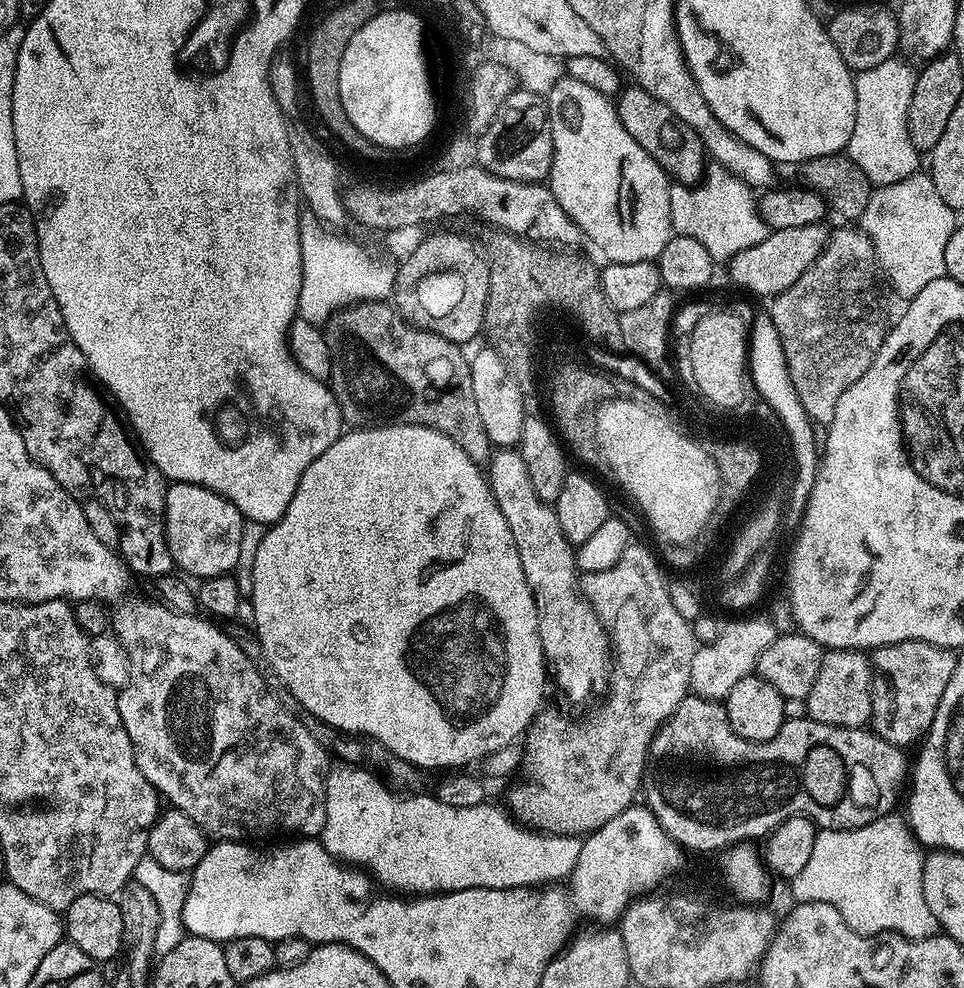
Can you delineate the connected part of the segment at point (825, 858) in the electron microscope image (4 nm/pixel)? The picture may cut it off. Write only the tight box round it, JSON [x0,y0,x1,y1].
[791,814,938,940]

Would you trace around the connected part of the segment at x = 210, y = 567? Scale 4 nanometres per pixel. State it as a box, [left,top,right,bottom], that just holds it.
[164,482,244,578]

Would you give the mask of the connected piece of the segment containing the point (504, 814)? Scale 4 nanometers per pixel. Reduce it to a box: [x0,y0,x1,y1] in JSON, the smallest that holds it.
[318,762,582,894]

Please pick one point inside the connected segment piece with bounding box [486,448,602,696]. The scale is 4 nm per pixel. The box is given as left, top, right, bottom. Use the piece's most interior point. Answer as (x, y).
(568, 623)

